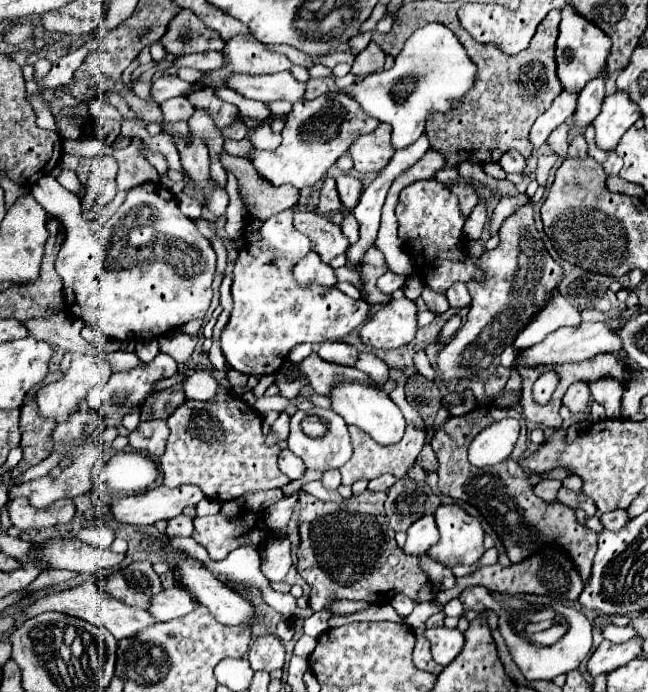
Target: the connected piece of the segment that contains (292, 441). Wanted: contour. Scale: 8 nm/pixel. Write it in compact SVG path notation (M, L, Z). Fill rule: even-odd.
M312 408L312 410L308 410L308 412L298 410L298 412L292 416L288 446L290 446L290 450L292 450L296 456L300 456L300 458L304 460L306 468L318 470L318 472L326 472L326 470L332 470L332 468L340 468L340 466L342 466L346 460L350 460L350 456L352 456L352 442L350 442L350 434L348 434L346 422L344 422L342 416L338 416L336 412L332 412L332 410L322 410L322 408ZM306 416L318 416L318 418L326 424L324 436L320 436L320 438L310 438L310 436L306 436L306 434L302 432L300 422L302 422Z

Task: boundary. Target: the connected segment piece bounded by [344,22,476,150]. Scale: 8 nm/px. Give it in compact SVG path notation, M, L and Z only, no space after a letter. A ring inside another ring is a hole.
M434 22L426 24L424 28L418 28L406 40L402 52L396 56L396 62L390 70L374 72L364 80L358 80L344 92L354 96L370 116L378 118L380 122L388 122L392 126L392 146L394 150L402 150L420 138L428 112L452 110L458 96L464 96L472 88L474 76L474 62L470 62L466 50L462 48L462 44L458 44L454 32L446 30L444 24ZM404 80L414 82L414 90L406 98L400 98L400 90L396 90L396 84Z

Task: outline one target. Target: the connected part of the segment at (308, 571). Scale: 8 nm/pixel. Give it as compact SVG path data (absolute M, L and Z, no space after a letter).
M306 492L298 494L300 504L300 518L298 518L298 532L300 532L300 546L296 550L298 556L298 574L310 586L310 608L314 612L322 610L332 600L366 600L370 604L390 604L392 598L404 592L412 602L418 602L418 590L428 582L428 574L420 568L420 560L416 556L406 556L396 540L392 528L388 526L384 514L384 500L386 492L370 492L354 494L346 506L336 502L322 502Z

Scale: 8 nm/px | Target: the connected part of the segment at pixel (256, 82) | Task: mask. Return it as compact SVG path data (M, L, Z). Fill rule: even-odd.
M278 72L270 75L230 74L226 86L250 100L272 102L272 98L282 98L288 102L298 102L304 98L304 84L292 78L290 72ZM302 86L302 96L300 94ZM296 94L296 96L294 96Z

